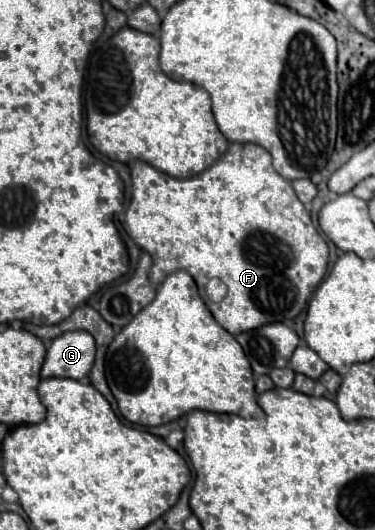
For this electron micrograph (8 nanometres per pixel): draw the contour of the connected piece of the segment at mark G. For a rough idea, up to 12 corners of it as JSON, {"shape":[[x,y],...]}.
{"shape":[[89,332],[49,344],[41,378],[83,380],[95,360]]}

